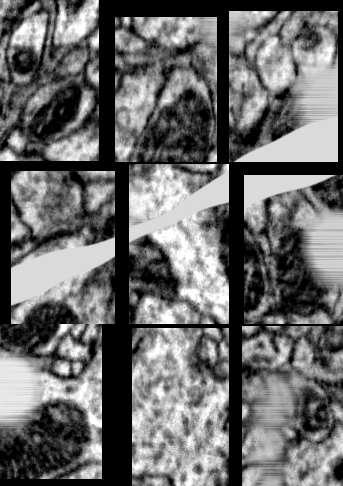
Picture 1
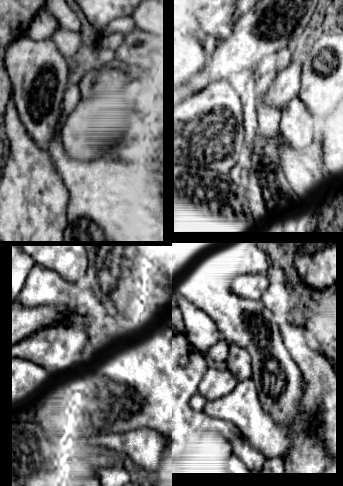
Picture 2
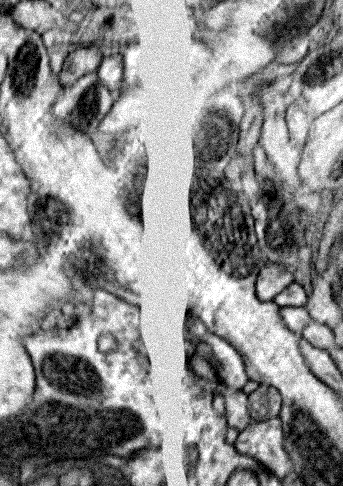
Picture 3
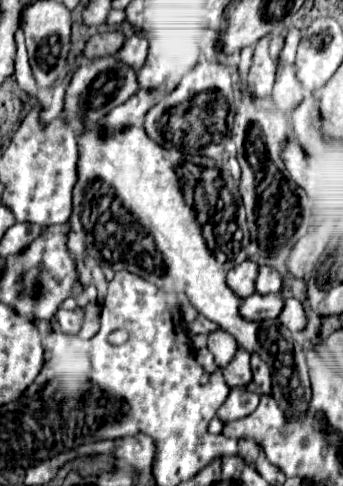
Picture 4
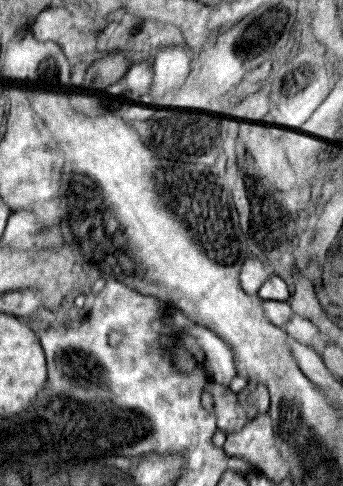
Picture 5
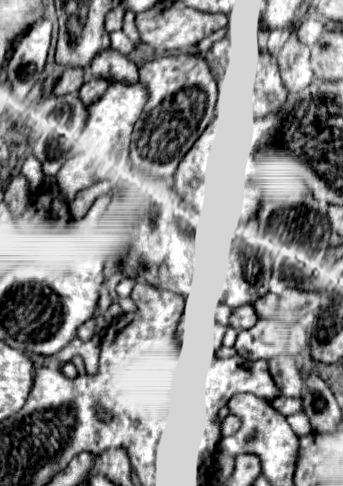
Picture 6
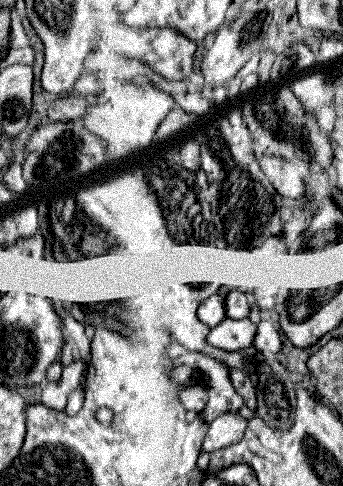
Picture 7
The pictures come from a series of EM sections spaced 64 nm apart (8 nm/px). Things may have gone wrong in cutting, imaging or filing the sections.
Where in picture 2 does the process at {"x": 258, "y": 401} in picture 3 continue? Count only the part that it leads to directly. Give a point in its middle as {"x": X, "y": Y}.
{"x": 239, "y": 362}

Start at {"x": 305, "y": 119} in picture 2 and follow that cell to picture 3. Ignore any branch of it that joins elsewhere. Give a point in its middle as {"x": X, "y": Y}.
{"x": 300, "y": 126}

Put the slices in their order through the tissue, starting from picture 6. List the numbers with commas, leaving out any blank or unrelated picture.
6, 1, 7, 4, 2, 5, 3

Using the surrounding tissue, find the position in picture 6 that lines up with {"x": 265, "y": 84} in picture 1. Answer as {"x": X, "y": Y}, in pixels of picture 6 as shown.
{"x": 282, "y": 91}

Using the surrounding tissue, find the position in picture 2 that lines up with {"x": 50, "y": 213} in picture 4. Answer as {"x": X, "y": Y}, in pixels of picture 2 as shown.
{"x": 69, "y": 266}

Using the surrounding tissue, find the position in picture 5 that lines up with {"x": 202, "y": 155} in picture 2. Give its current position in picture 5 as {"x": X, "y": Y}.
{"x": 192, "y": 149}

